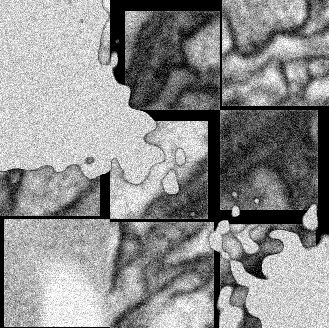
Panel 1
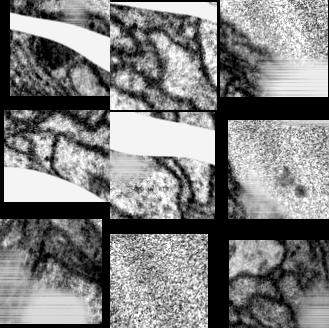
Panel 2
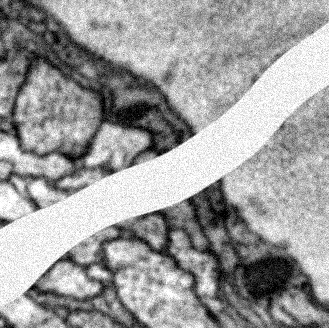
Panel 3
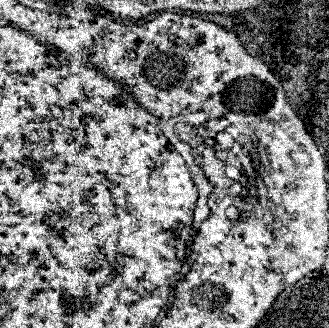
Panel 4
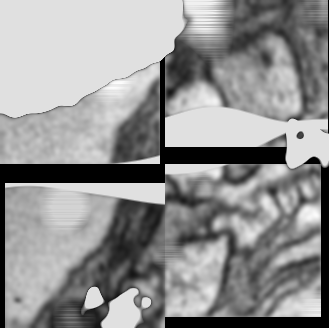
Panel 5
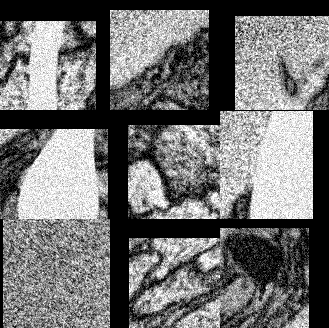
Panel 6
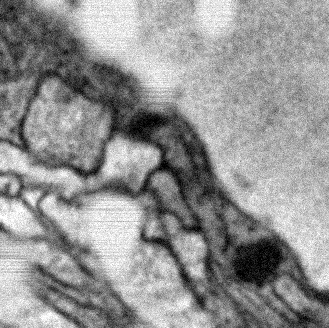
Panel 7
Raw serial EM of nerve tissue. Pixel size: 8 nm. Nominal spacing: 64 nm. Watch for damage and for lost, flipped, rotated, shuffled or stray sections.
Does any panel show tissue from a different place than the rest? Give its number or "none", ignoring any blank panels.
4

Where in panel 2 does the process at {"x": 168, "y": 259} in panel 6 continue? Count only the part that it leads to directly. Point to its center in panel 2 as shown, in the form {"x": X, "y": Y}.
{"x": 72, "y": 162}

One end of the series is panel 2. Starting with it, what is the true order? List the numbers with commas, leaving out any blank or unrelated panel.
2, 1, 5, 7, 3, 6

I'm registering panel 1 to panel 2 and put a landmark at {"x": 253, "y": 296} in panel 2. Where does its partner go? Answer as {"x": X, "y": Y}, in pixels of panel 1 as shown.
{"x": 212, "y": 87}

